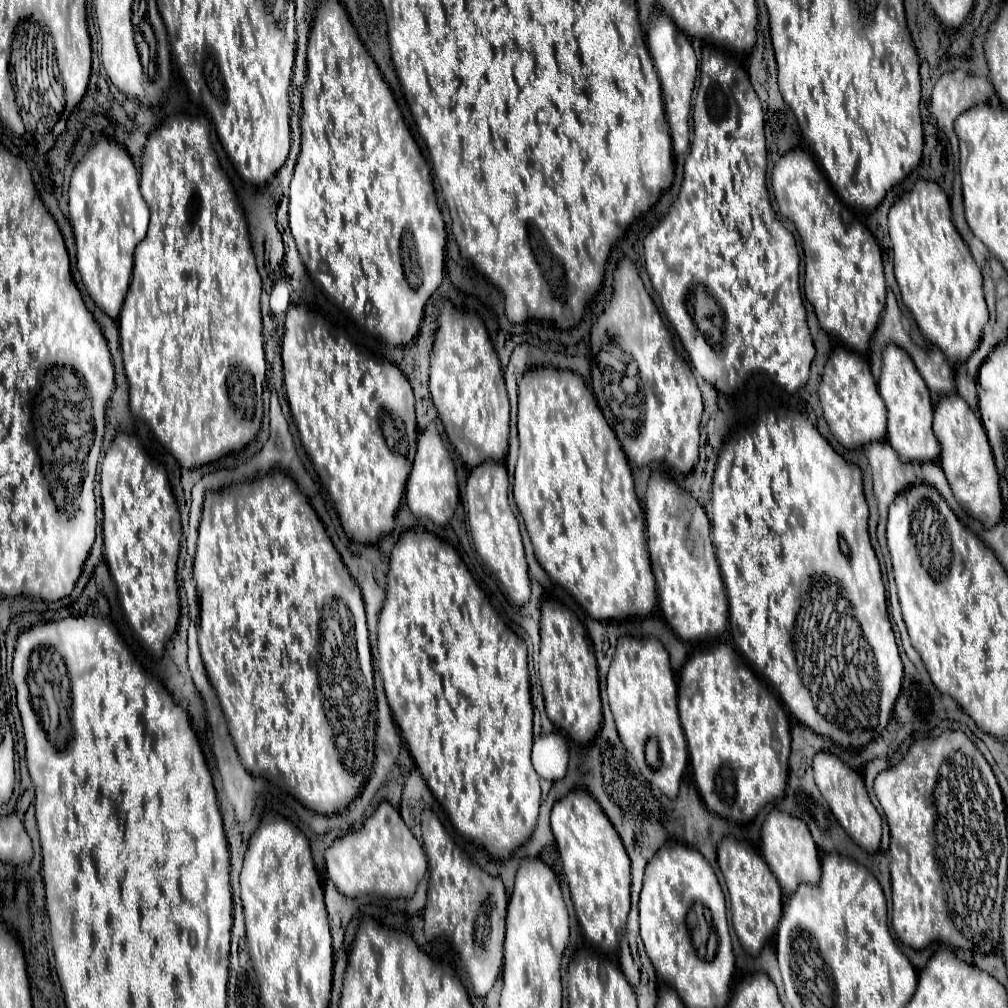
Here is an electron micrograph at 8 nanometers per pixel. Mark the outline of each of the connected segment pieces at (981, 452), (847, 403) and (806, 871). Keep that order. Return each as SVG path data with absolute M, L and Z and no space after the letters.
M956 393L944 397L934 409L934 433L942 445L940 465L948 477L948 485L956 501L968 509L966 513L978 519L988 529L1002 521L1002 499L998 487L998 471L994 465L994 455L988 445L982 421Z
M836 347L826 361L822 383L818 389L824 419L836 437L836 441L846 449L856 449L872 441L886 439L886 409L884 401L876 389L876 381L870 373L868 363L850 349Z
M778 809L768 813L762 825L762 857L772 869L774 877L780 881L784 893L794 893L800 883L816 885L816 881L820 881L820 857L816 843L812 841L812 835L804 821L798 817L792 817Z

